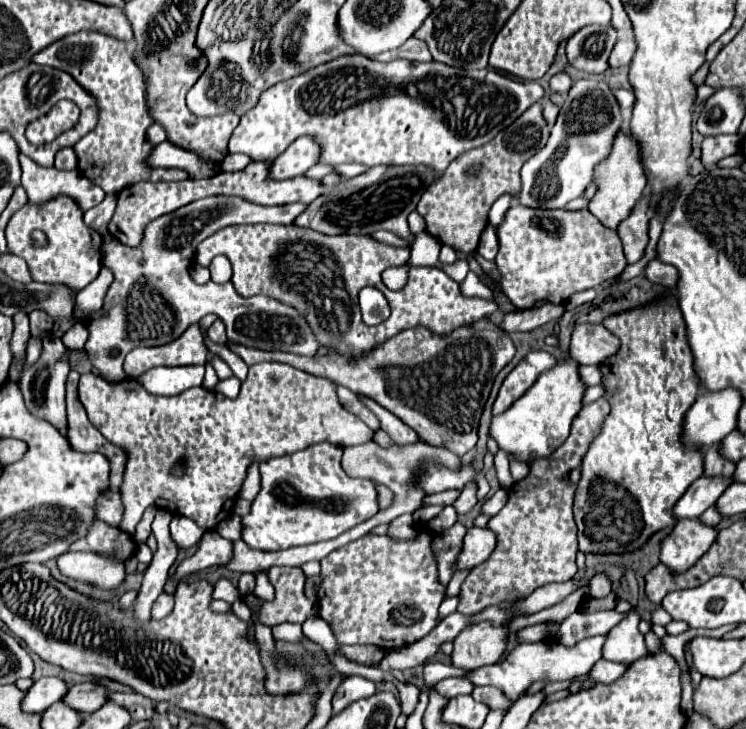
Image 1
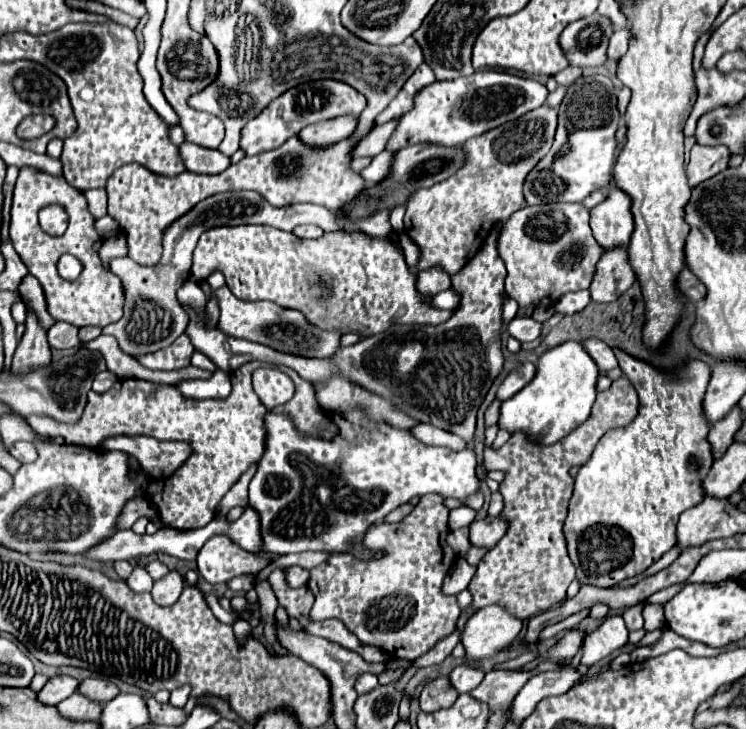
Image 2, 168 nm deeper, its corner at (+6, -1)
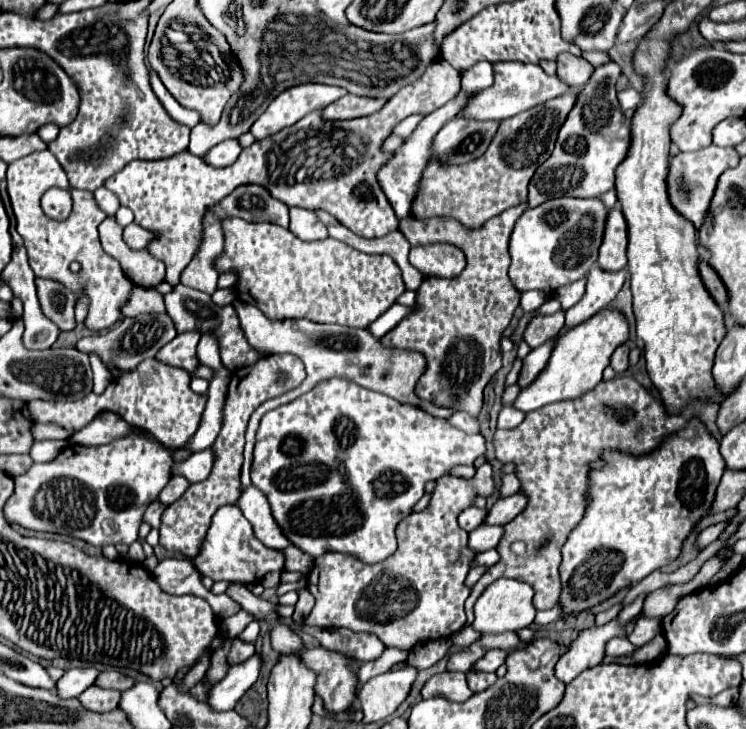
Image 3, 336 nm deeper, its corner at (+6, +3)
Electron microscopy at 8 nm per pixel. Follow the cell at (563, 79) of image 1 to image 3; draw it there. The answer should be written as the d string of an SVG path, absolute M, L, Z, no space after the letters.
M585 51L583 57L585 57L591 65L595 65L595 67L599 67L599 65L603 65L603 63L609 61L609 53L605 53L605 51Z

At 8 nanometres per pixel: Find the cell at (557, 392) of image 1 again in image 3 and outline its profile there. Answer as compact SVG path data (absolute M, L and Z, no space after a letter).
M603 309L579 327L569 329L557 339L549 365L543 369L543 373L519 393L519 397L515 399L515 407L519 411L535 411L547 403L575 399L577 395L591 391L591 387L595 387L601 381L601 373L609 365L615 347L623 345L627 339L629 323L619 309Z

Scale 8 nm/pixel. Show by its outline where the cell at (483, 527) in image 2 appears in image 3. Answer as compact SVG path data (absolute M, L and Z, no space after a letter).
M513 493L505 499L499 499L493 509L489 511L485 523L487 525L505 525L509 521L513 521L523 509L527 507L527 495L523 493Z

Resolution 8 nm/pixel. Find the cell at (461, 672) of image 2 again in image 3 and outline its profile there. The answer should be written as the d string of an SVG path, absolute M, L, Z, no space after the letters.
M491 649L471 669L475 669L475 671L497 671L497 667L505 663L507 655L509 655L509 651L505 651L505 649Z

